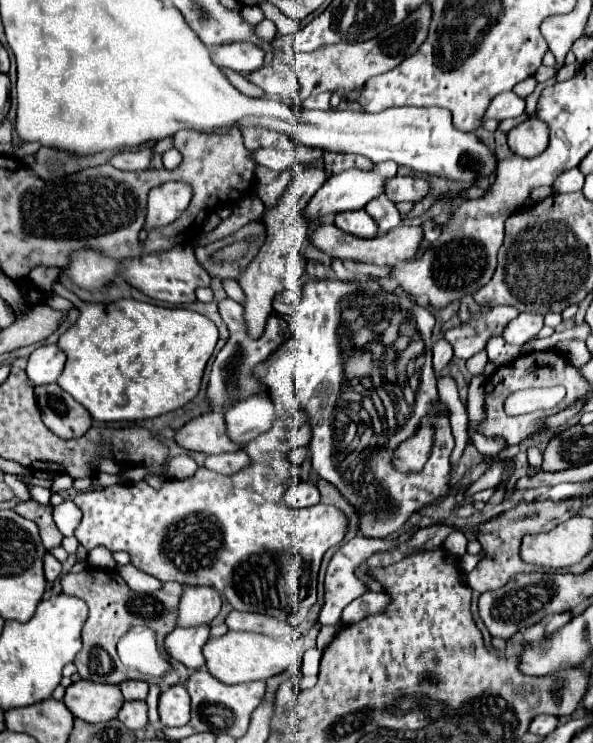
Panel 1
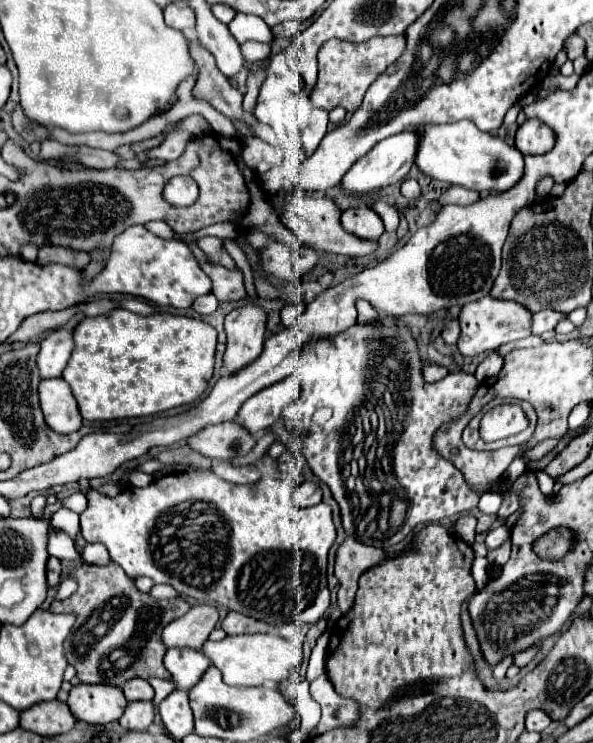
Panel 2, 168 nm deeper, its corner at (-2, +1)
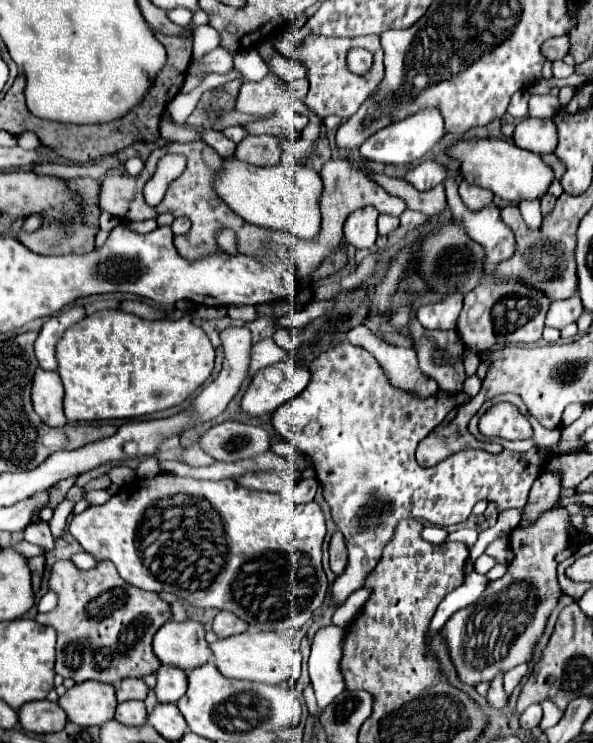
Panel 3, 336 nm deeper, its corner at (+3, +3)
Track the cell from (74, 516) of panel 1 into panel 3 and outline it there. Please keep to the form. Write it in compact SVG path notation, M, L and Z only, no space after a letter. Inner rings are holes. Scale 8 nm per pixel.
M91 490L83 494L83 500L87 500L89 504L105 504L111 498L111 494L107 490Z

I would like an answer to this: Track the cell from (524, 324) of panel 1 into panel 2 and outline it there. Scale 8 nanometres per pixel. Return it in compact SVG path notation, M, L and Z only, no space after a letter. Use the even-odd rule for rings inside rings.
M542 310L538 314L534 314L534 326L532 326L532 332L536 336L540 336L542 332L548 332L548 330L554 330L556 324L560 320L568 318L568 314L562 314L562 312L554 312L554 310Z

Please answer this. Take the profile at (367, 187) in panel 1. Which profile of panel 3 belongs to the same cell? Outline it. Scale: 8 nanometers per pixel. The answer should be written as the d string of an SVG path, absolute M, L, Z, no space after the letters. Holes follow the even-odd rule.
M421 110L419 114L413 114L405 118L403 122L393 122L391 126L375 132L371 138L367 138L361 144L359 154L363 160L369 160L369 162L409 166L421 160L443 138L443 134L445 134L445 126L443 126L443 118L439 110Z

